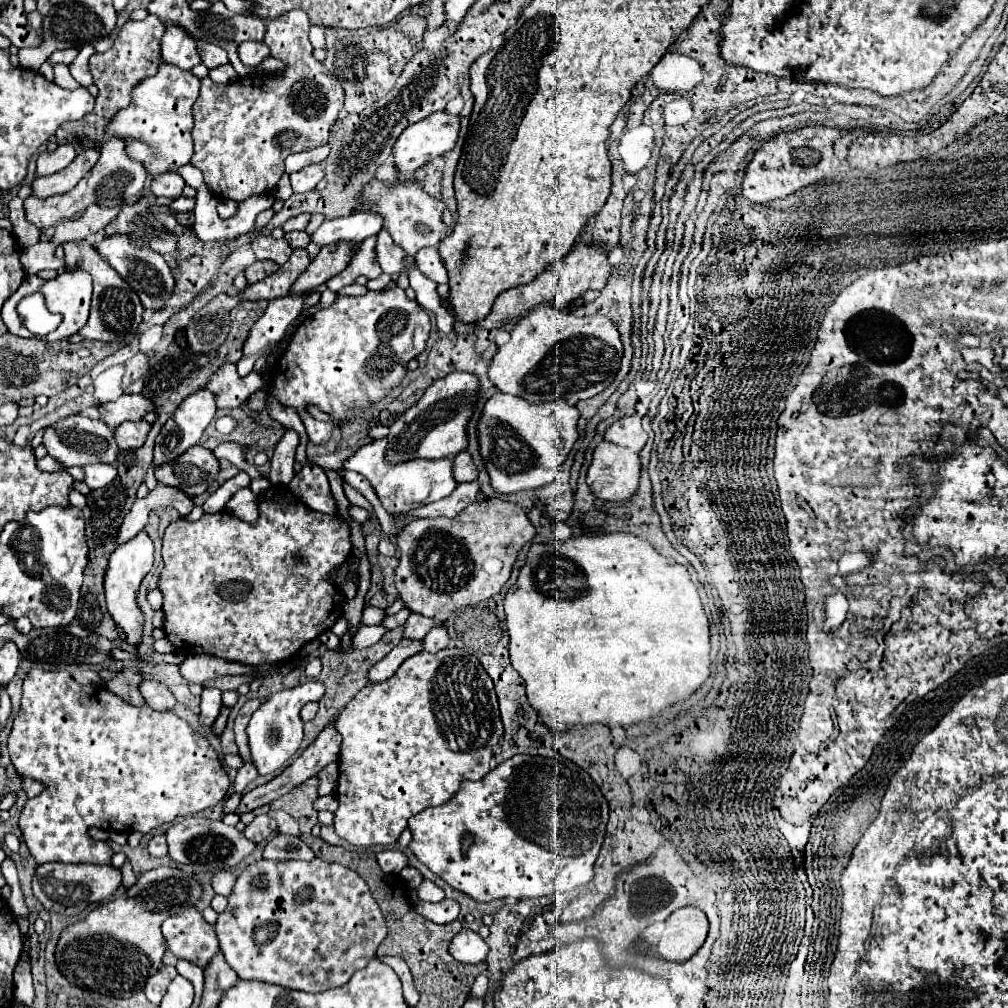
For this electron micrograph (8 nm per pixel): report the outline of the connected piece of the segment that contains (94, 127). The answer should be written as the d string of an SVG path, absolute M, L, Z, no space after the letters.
M149 15L143 21L127 21L123 29L119 31L115 45L105 53L95 53L89 59L89 71L93 75L93 83L99 89L99 95L95 97L95 109L87 113L83 119L69 123L67 133L57 129L55 139L57 141L69 141L71 145L81 145L85 149L95 147L103 139L103 129L111 117L127 107L131 103L131 89L151 73L157 73L161 65L161 37L165 33L165 25L159 17Z

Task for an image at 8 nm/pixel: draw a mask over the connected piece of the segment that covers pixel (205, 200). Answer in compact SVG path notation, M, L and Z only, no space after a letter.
M187 165L187 167L179 167L179 173L181 173L183 177L187 177L187 185L191 185L191 187L195 187L195 189L199 191L199 199L197 199L197 205L195 205L195 211L193 211L193 213L195 213L193 231L195 231L195 235L197 235L201 241L205 241L205 243L229 243L229 241L235 241L235 239L241 237L241 235L251 233L257 213L269 209L269 207L273 205L273 201L275 201L275 197L273 197L271 193L259 195L259 197L251 197L251 199L247 199L247 201L239 202L238 213L235 217L231 217L231 219L221 219L219 213L217 213L217 209L215 209L215 205L217 205L215 193L211 193L211 189L207 189L207 185L203 183L201 171L199 171L197 167L193 167L193 165Z

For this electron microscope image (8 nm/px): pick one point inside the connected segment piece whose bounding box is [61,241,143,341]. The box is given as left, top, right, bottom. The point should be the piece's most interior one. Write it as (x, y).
(116, 310)

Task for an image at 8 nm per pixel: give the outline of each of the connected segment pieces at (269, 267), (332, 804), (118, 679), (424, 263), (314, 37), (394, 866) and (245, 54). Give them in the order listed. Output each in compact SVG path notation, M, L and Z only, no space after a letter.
M265 259L265 261L255 261L253 265L249 265L249 267L245 269L247 283L255 283L255 281L259 281L259 279L275 273L277 269L279 269L279 265L277 265L275 261L269 261L269 259Z
M327 795L327 797L317 797L315 803L313 803L313 807L317 811L331 811L333 813L339 807L339 803L337 803L335 795Z
M123 669L119 675L116 675L113 686L106 686L106 688L131 705L145 707L147 703L137 689L139 683L141 683L139 669Z
M421 249L417 255L415 255L415 261L417 261L417 269L429 277L431 281L435 283L447 283L447 269L437 253L437 249Z
M311 27L311 31L309 31L309 39L311 39L311 43L313 43L313 47L315 49L319 49L319 47L325 47L325 29L327 27Z
M381 851L377 853L377 861L385 873L399 873L407 867L407 857L401 851Z
M245 41L239 45L239 59L247 67L257 67L263 59L269 57L269 47L265 43L255 43L255 41Z

